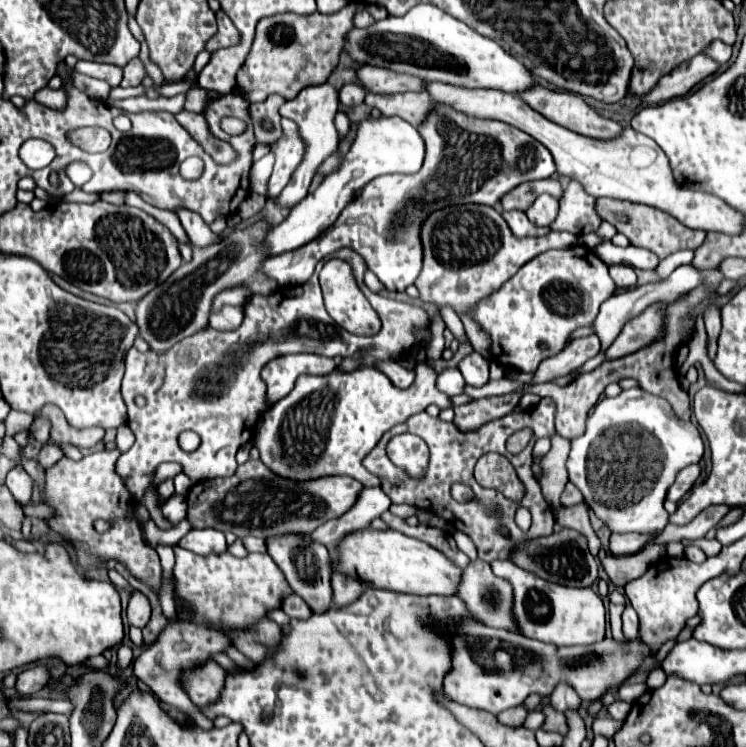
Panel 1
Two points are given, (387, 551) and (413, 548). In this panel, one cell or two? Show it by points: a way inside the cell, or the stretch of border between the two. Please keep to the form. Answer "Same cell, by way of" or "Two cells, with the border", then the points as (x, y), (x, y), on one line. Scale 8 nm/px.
Same cell, by way of (401, 553)

